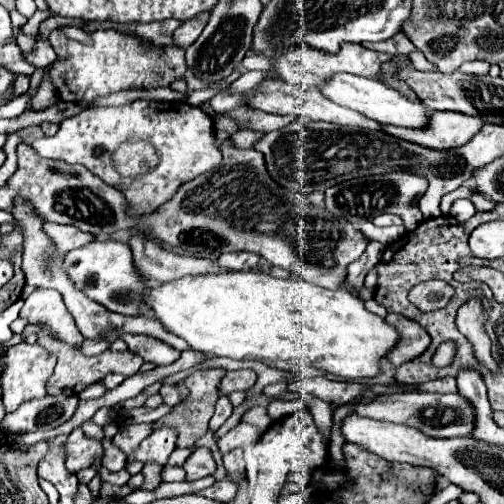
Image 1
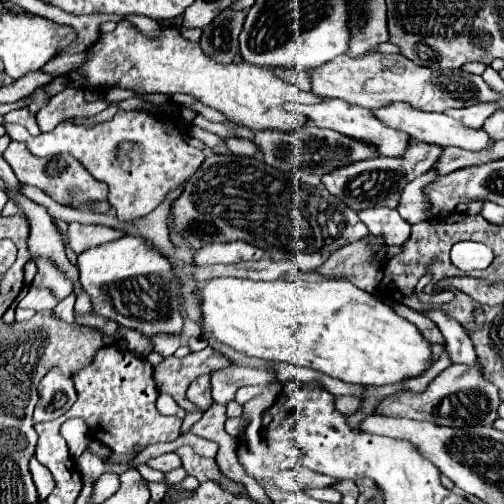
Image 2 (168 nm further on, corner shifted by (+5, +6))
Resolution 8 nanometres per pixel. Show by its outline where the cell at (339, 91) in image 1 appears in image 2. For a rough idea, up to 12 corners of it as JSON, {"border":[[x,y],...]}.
{"border":[[405,103],[371,111],[381,123],[413,139],[481,151],[491,143],[443,115]]}

